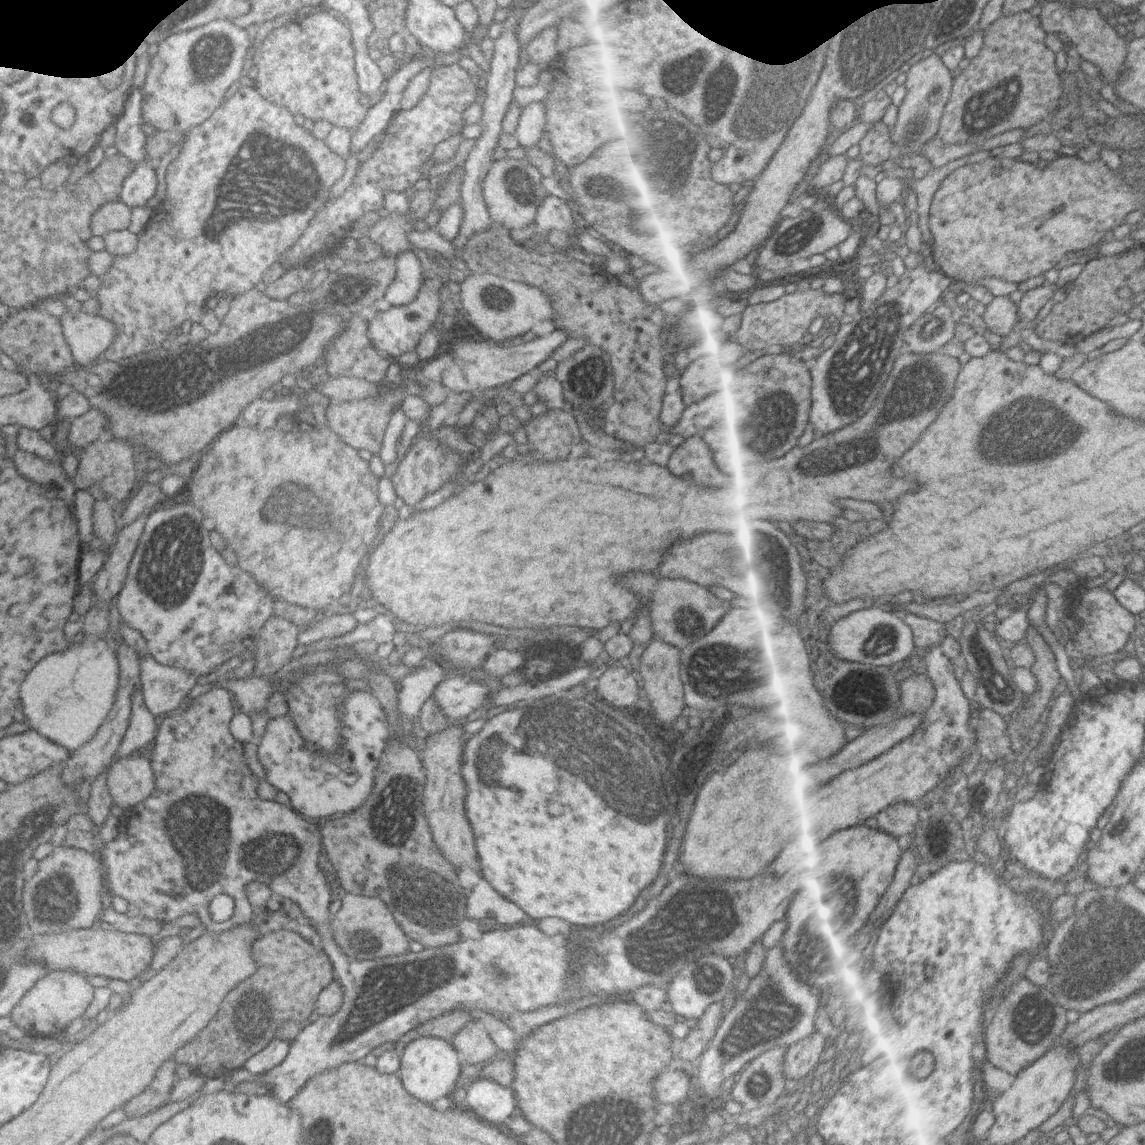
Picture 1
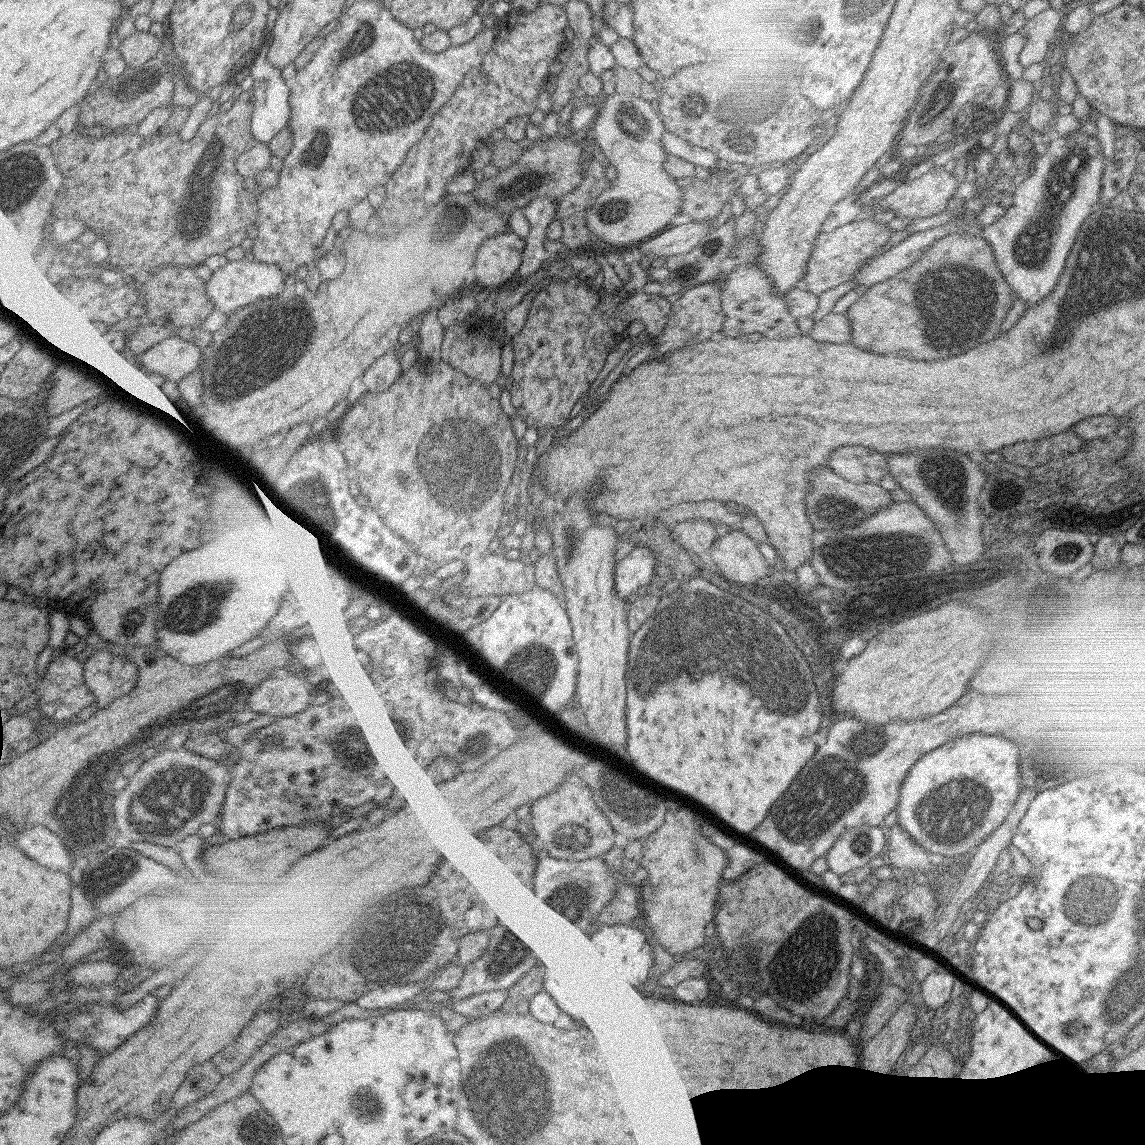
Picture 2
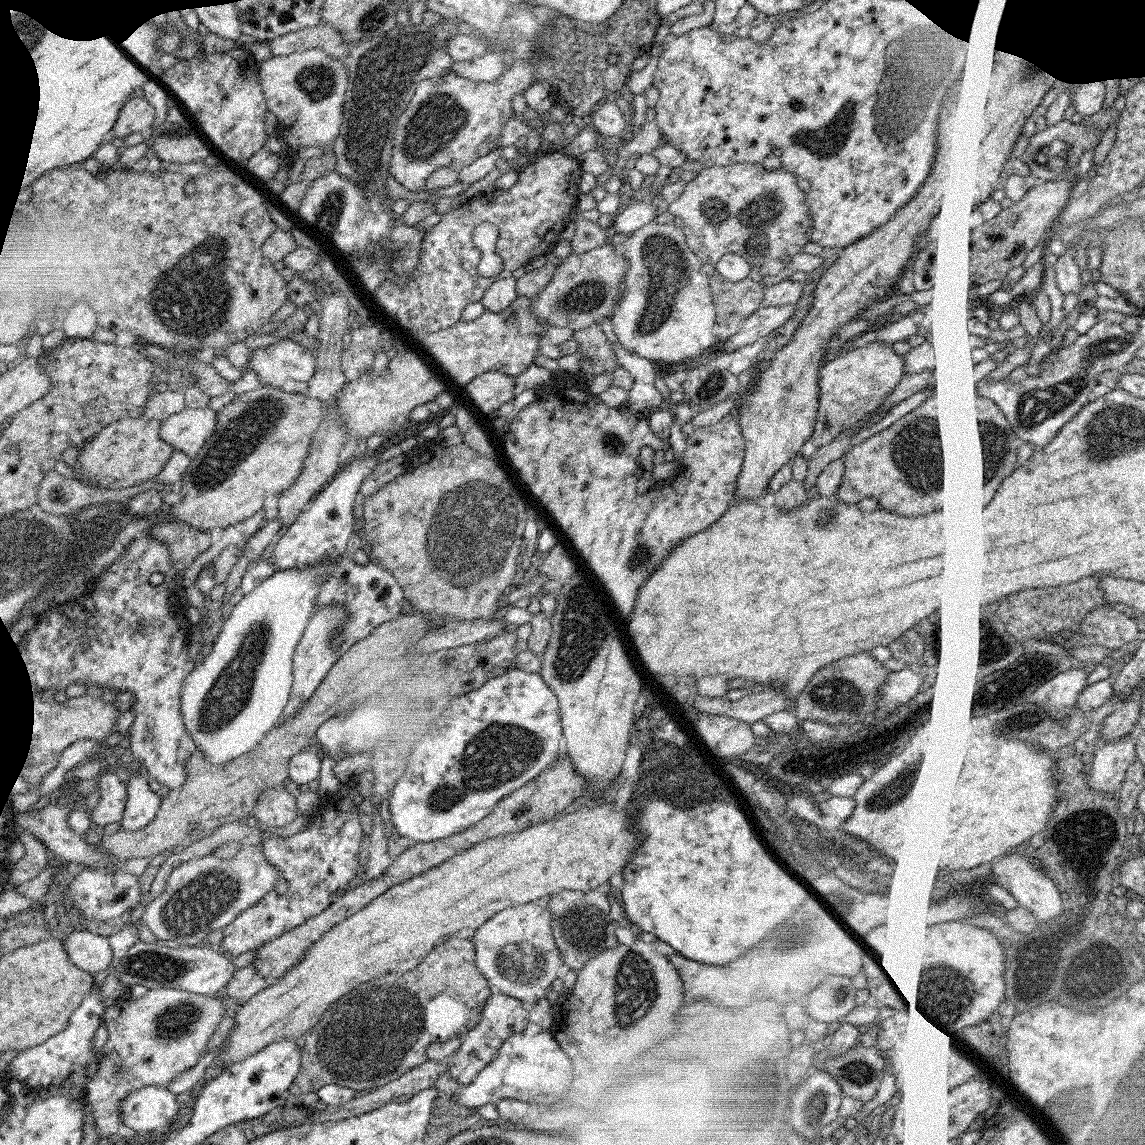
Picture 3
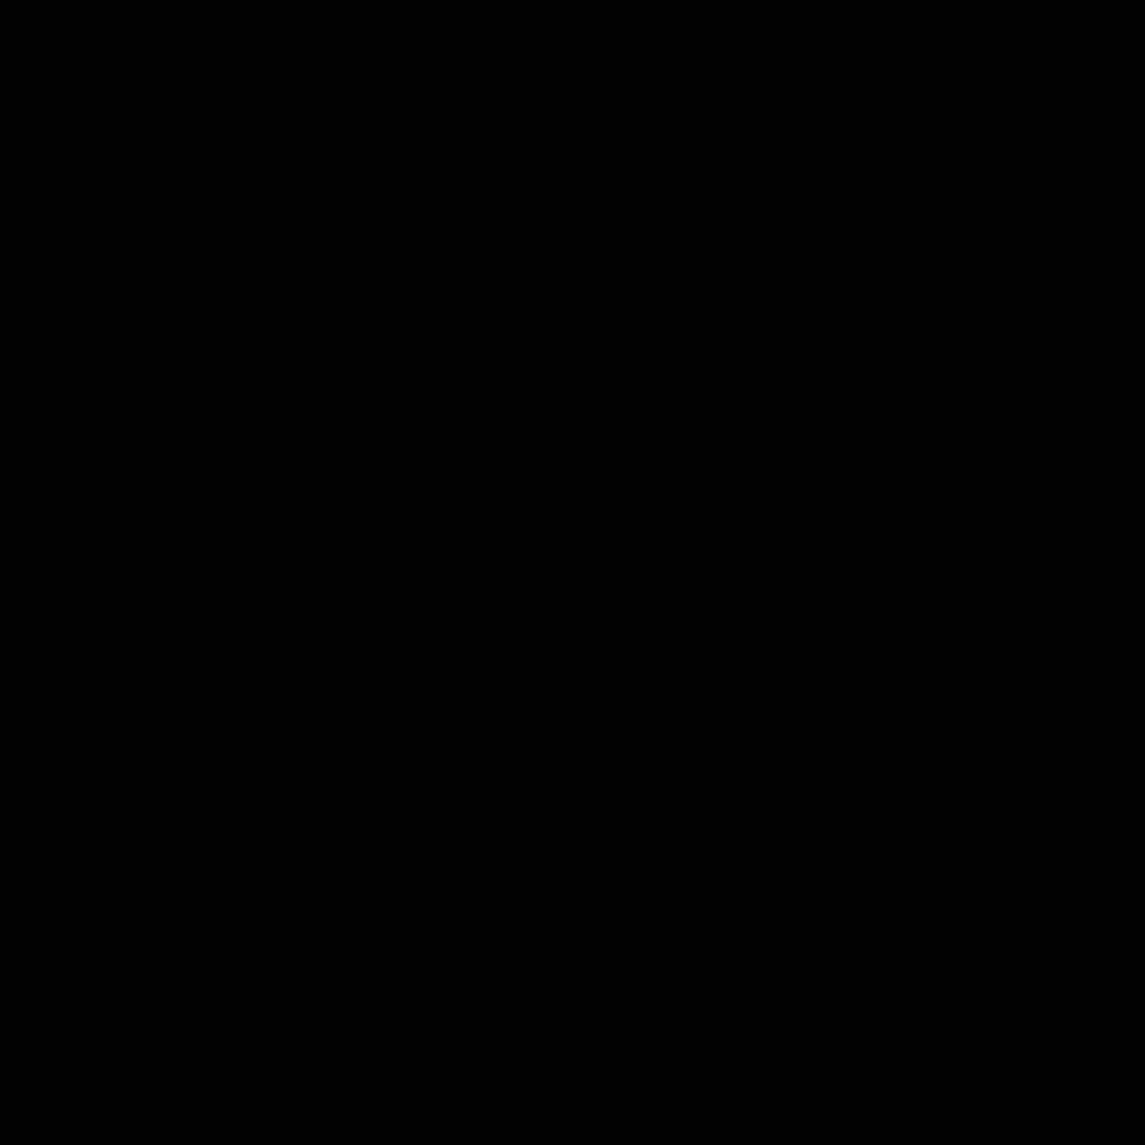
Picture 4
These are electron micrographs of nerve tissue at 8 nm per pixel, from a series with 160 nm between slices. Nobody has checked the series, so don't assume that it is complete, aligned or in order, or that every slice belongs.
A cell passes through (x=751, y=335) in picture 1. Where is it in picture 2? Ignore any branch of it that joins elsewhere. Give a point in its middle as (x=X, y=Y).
(x=924, y=197)

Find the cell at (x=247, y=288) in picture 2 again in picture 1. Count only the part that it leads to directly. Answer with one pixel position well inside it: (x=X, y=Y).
(x=88, y=336)

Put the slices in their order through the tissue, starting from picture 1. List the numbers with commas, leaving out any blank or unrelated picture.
1, 2, 3

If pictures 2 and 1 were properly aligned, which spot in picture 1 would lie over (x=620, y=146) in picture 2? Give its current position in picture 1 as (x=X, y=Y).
(x=515, y=222)

